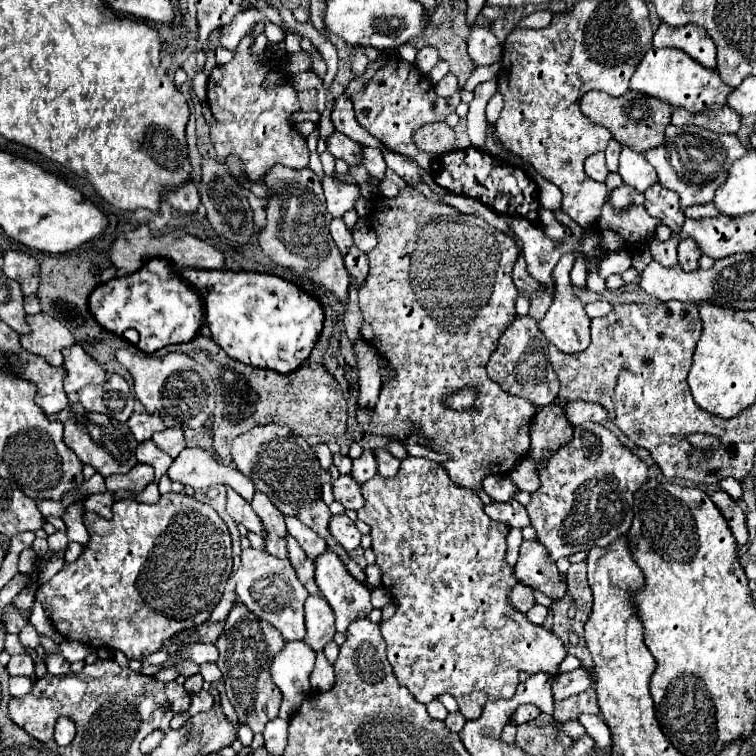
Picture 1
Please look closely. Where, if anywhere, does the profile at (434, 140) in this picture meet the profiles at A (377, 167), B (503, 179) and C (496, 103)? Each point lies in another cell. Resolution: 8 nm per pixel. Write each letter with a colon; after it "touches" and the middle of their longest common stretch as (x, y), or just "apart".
A: apart
B: touches (445, 152)
C: apart

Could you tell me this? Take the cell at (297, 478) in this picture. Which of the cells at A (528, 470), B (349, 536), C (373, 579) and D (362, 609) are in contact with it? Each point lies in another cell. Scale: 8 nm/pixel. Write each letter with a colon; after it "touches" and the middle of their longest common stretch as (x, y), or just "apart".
A: apart
B: touches (334, 537)
C: touches (365, 574)
D: touches (344, 566)

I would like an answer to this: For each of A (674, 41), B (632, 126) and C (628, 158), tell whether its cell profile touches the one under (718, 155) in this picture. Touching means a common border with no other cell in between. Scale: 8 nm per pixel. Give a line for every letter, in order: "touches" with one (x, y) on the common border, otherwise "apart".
A: apart
B: touches (661, 141)
C: touches (652, 166)

